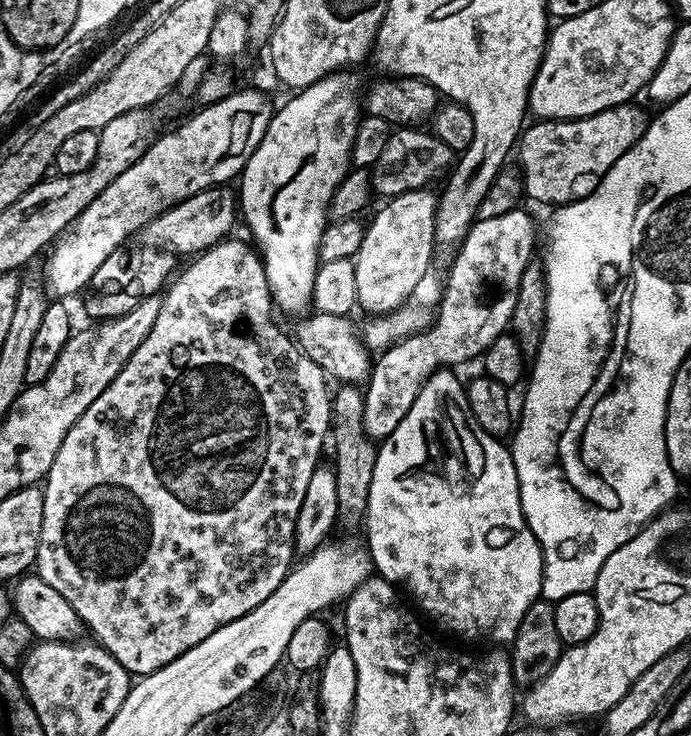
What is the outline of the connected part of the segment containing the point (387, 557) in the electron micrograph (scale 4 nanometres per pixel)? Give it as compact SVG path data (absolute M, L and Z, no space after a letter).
M452 370L436 371L422 386L422 390L418 390L418 398L414 398L414 406L410 406L406 418L398 422L394 434L379 441L374 462L374 478L370 478L370 498L366 506L362 532L368 535L366 547L372 559L375 575L388 580L405 593L408 591L412 595L411 603L413 605L416 603L442 631L449 632L460 640L489 640L492 643L489 645L492 646L508 646L516 637L516 631L523 616L526 615L526 610L530 610L535 600L541 599L544 559L538 538L534 538L522 514L518 470L514 470L514 458L509 445L476 427L468 411L468 394L465 385L462 380L460 384L456 374Z

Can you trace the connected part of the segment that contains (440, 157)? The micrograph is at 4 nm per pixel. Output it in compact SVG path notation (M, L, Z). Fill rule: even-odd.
M404 126L395 129L391 138L387 140L381 157L370 170L372 189L378 196L391 198L402 195L409 190L429 187L432 180L438 177L441 179L451 167L454 160L452 148L446 146L432 133L420 131L424 130Z

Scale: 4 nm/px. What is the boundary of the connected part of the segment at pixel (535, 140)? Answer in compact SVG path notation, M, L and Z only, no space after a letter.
M636 102L619 104L577 120L536 120L529 123L521 131L518 141L518 171L524 181L523 195L551 206L567 203L570 198L565 193L568 184L584 176L590 180L604 176L606 170L610 170L610 166L630 150L630 146L640 141L649 123L649 113L644 113Z

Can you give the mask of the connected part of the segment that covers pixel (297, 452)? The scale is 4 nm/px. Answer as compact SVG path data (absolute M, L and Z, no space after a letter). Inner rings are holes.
M224 238L211 248L199 253L194 259L191 259L194 261L187 266L185 272L181 271L167 287L166 293L168 292L168 294L163 295L158 319L154 322L154 326L150 326L150 334L146 334L146 338L142 338L142 346L138 346L138 350L134 350L134 354L130 354L126 366L122 366L122 370L118 370L118 378L114 378L114 382L110 382L110 386L106 386L106 390L102 390L102 394L98 394L98 398L94 398L94 402L90 402L90 406L86 406L86 414L82 414L82 418L78 418L78 422L74 422L74 426L70 426L66 438L62 438L62 446L58 446L58 454L54 454L54 466L50 466L47 476L42 481L44 494L42 532L38 538L35 571L46 582L50 582L50 586L54 586L54 590L58 590L58 594L62 594L62 598L66 598L70 602L70 606L74 606L85 629L96 635L93 636L95 643L101 644L106 651L114 654L114 658L118 658L118 662L122 662L124 669L136 678L148 676L154 670L162 670L162 666L166 666L166 662L174 662L174 658L186 654L186 650L190 650L190 646L198 646L198 642L202 642L202 638L210 638L210 634L214 634L214 630L218 630L218 626L226 626L226 622L234 622L234 618L242 618L242 614L250 614L250 610L254 610L254 606L262 606L262 602L266 602L266 598L270 598L270 594L274 594L274 590L278 590L278 586L287 581L289 571L294 564L292 556L294 557L294 530L298 522L298 510L302 510L302 498L306 495L306 486L310 486L310 474L314 474L317 464L321 463L320 451L326 448L326 441L330 436L332 398L330 387L328 388L329 377L301 350L299 344L289 333L287 336L272 321L274 305L270 286L266 282L264 262L260 259L259 251L251 243L243 244L240 240L232 239Z

